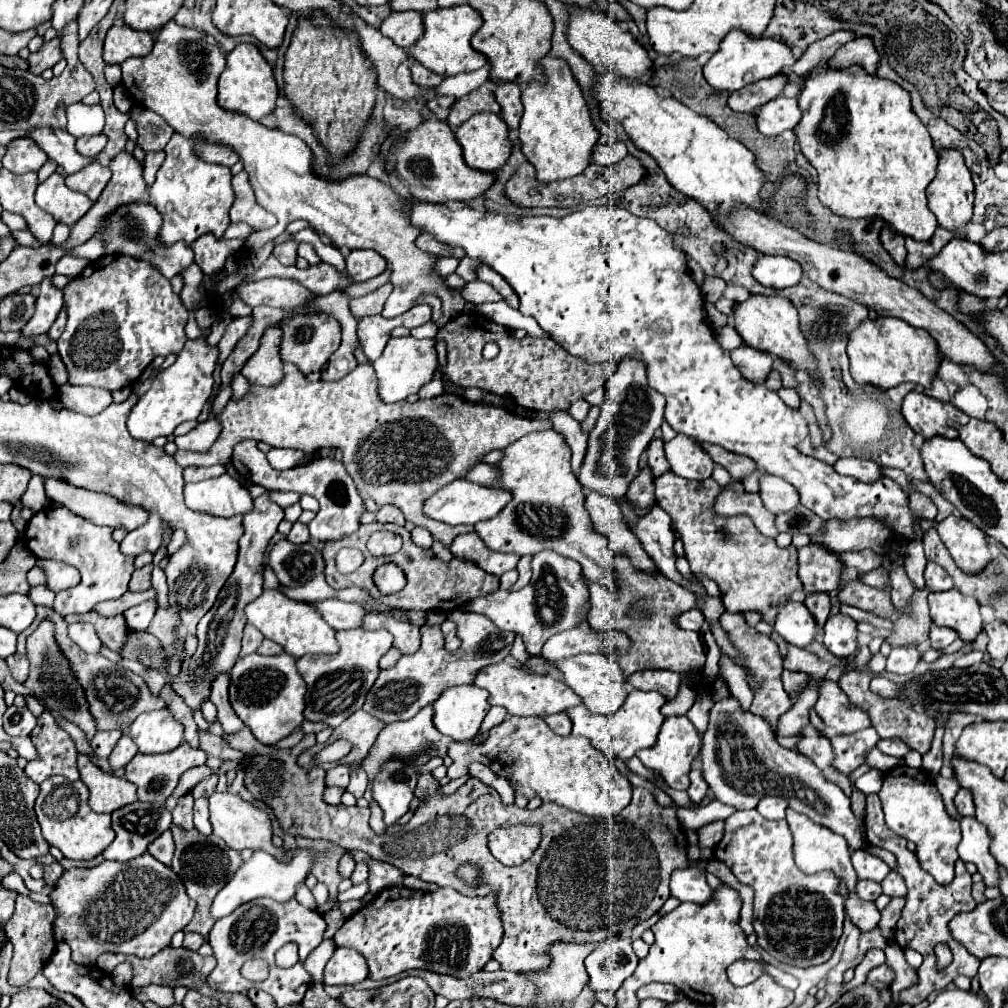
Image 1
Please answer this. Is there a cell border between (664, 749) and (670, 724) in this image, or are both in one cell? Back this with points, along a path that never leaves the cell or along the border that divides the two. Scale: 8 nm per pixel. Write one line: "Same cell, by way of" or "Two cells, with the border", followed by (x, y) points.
Same cell, by way of (664, 743)

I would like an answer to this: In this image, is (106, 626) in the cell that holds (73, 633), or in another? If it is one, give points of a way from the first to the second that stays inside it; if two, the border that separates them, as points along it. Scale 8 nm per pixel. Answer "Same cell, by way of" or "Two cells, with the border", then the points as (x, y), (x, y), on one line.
Two cells, with the border (69, 624), (74, 624), (77, 622), (91, 623), (93, 625), (93, 628), (96, 630), (97, 636), (100, 638), (100, 641), (103, 643), (103, 645)

